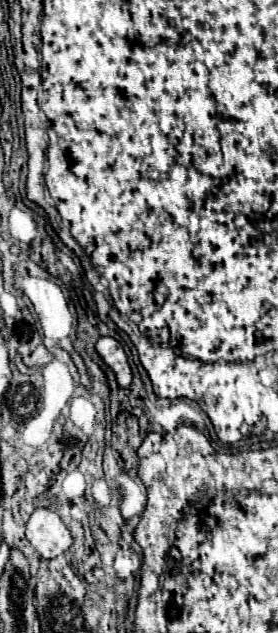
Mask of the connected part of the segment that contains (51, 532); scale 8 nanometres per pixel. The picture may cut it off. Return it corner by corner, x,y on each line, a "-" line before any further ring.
43,507
31,513
31,519
27,521
27,539
45,559
59,557
73,543
69,529
59,519
59,515

